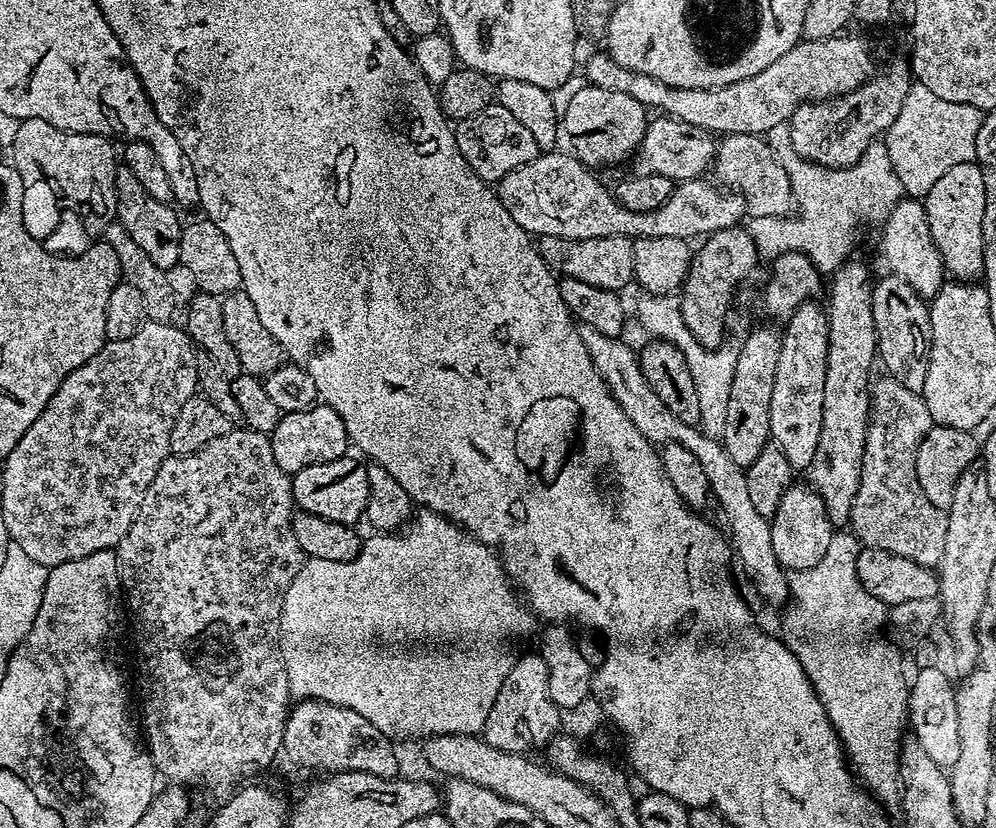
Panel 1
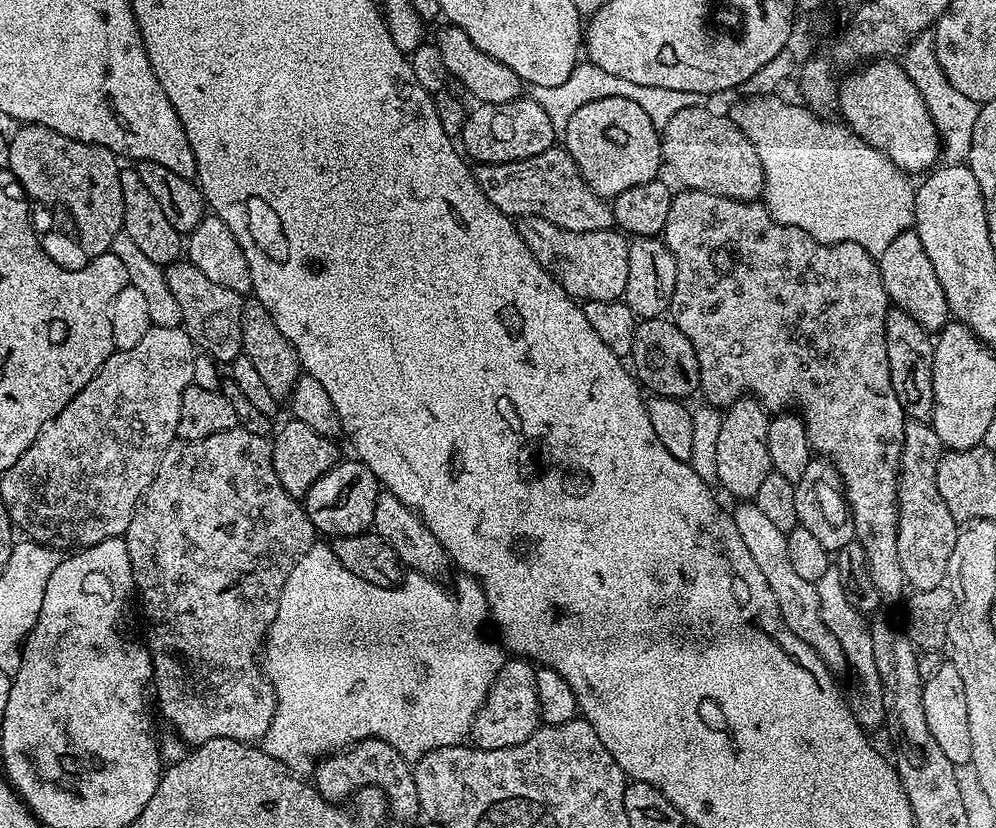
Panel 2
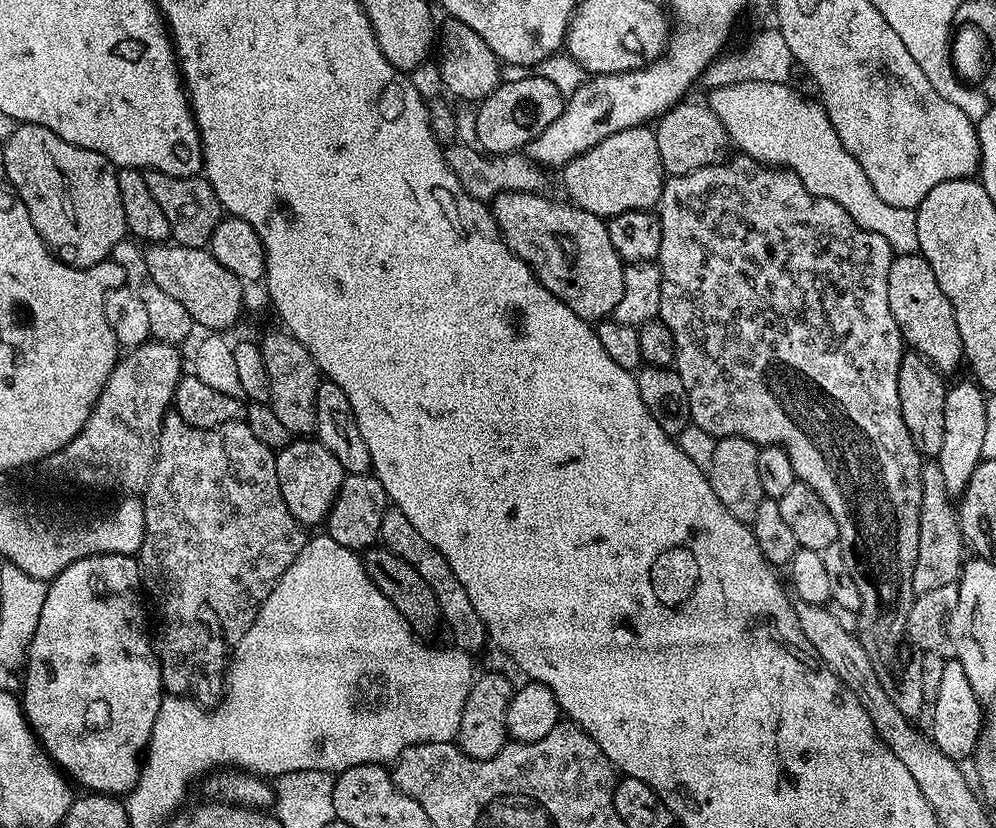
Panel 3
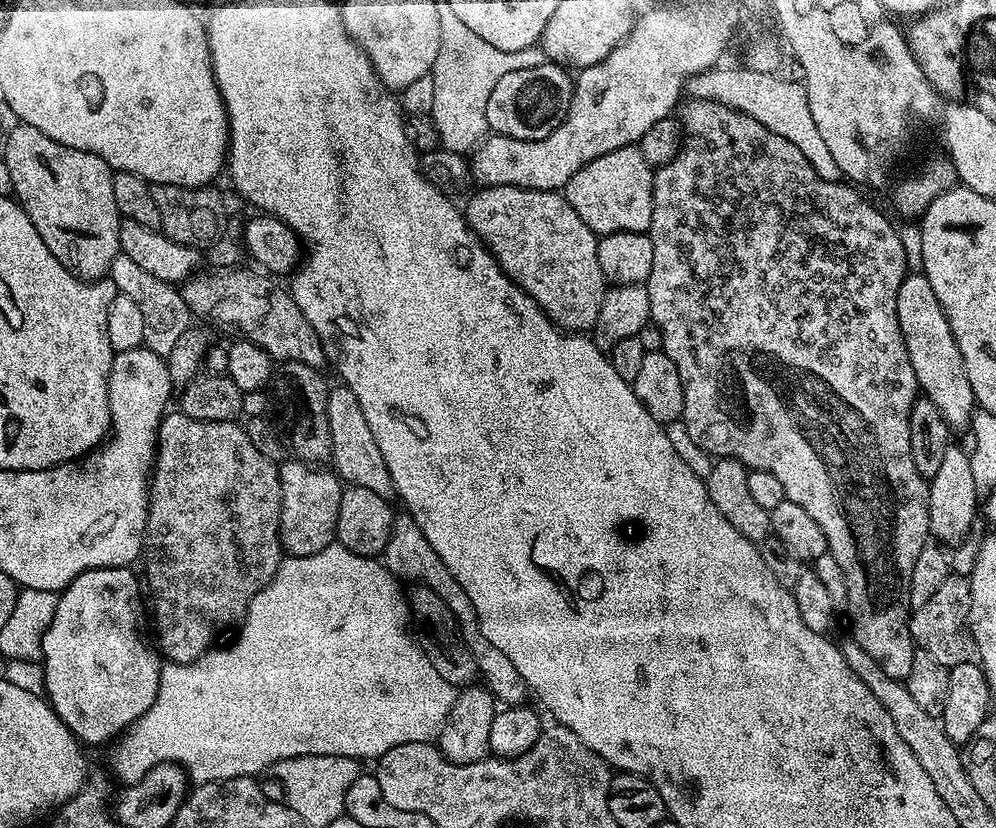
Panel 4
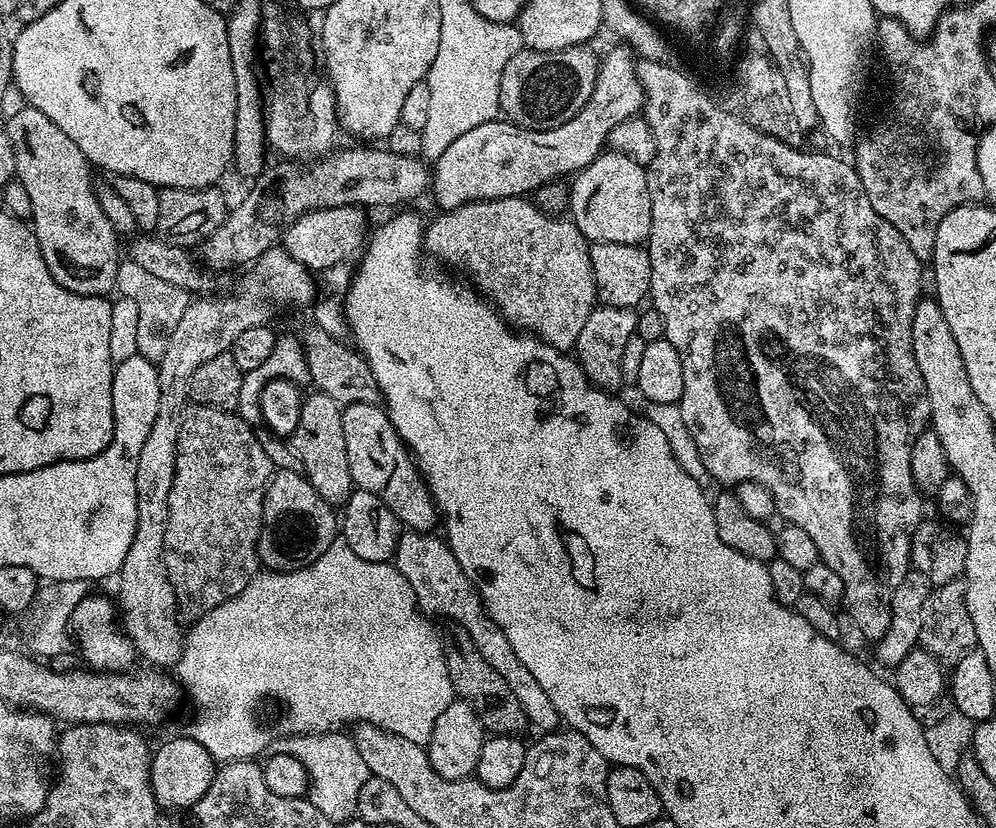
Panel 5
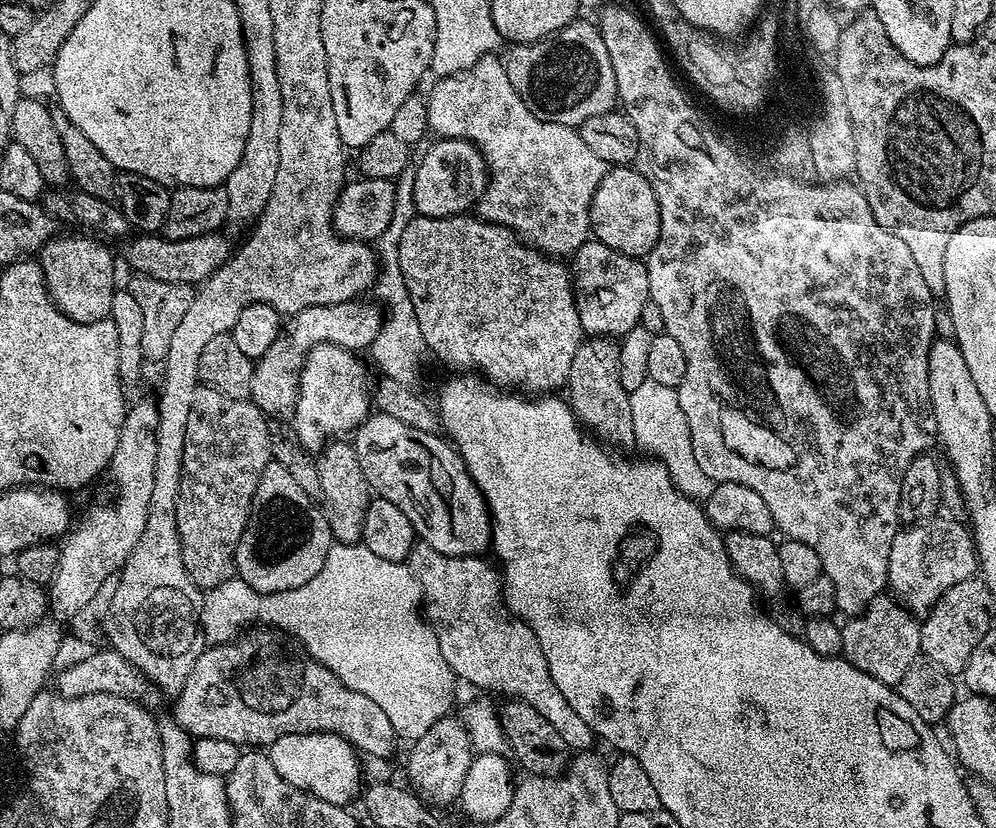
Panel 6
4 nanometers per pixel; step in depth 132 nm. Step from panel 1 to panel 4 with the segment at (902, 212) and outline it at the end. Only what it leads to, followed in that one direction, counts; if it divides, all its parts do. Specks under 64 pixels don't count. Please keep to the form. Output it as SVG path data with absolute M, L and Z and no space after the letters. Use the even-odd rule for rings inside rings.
M909 274L904 277L902 286L898 286L898 326L910 354L910 366L914 366L919 391L938 406L949 429L967 429L972 422L972 413L978 408L974 390L970 390L970 378L966 378L962 354L942 310L942 302L938 302L934 286L930 286L922 274Z

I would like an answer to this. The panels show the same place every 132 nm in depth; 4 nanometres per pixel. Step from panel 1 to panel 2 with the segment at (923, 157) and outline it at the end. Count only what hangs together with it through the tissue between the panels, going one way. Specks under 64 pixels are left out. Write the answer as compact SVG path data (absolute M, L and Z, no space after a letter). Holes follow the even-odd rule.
M921 34L908 45L902 56L902 67L906 70L910 82L918 86L918 94L922 94L922 102L926 102L926 110L940 132L943 159L949 164L965 163L970 154L974 138L974 122L978 122L980 105L966 98L966 94L954 90L954 86L948 81L938 62L936 42L931 35Z

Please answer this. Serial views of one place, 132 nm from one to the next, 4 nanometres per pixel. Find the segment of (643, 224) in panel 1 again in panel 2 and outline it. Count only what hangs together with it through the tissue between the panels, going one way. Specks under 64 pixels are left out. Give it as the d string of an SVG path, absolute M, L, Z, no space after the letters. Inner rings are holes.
M563 147L547 148L542 154L525 160L501 164L476 164L474 175L482 194L498 206L507 216L537 216L575 232L609 230L613 227L611 203L605 197L594 194L582 178L572 155Z

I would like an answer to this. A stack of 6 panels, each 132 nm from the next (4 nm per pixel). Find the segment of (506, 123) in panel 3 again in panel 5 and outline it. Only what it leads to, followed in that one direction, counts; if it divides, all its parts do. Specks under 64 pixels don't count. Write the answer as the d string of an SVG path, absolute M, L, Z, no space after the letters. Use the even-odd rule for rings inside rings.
M579 44L566 50L523 50L514 54L502 71L500 112L512 123L530 130L550 130L570 122L590 102L590 94L594 94L600 60L590 49Z

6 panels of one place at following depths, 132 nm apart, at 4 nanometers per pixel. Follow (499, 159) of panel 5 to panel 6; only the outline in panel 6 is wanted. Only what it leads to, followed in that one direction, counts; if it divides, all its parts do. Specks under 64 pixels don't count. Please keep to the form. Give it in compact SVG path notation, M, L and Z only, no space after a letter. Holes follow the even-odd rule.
M468 140L435 141L424 152L424 157L415 161L414 206L421 216L459 216L471 206L479 205L480 195L488 187L488 167L482 154Z

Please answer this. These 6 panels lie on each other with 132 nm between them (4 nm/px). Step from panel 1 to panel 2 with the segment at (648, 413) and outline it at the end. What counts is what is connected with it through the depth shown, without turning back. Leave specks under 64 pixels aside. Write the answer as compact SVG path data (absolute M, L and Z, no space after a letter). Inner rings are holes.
M740 502L735 506L737 508L731 509L730 512L734 526L738 526L738 534L742 534L742 542L746 542L746 550L750 550L758 570L762 570L766 582L770 582L770 590L774 590L774 602L778 602L778 610L786 626L795 636L802 638L802 642L806 642L816 651L829 672L839 674L840 671L845 671L848 668L848 659L842 650L842 642L834 638L834 634L822 618L815 584L806 582L806 578L801 578L794 571L794 565L790 563L786 533L778 530L778 526L774 526L774 522L770 522L770 518L766 518L766 514L758 510L755 502Z

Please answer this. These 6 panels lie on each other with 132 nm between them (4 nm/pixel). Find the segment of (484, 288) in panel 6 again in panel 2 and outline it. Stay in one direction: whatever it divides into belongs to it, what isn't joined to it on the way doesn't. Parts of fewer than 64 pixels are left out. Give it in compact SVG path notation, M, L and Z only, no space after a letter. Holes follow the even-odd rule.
M537 216L519 217L515 225L530 254L534 254L534 258L565 288L569 296L580 302L619 300L623 297L626 274L630 274L629 241L625 233L619 230L575 232L554 226L554 222L546 222L546 218Z

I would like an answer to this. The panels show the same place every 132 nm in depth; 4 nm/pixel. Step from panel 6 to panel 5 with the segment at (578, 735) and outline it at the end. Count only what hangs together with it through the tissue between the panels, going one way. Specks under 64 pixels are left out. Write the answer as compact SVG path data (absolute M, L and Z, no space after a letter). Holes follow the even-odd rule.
M401 531L394 563L397 570L406 578L406 582L410 582L416 595L416 605L421 612L432 618L449 616L447 619L451 623L460 624L466 630L466 634L470 634L479 653L498 670L498 674L502 674L502 678L506 678L506 686L514 690L514 698L518 698L522 710L526 710L529 725L533 729L537 728L537 733L540 734L557 731L561 727L562 718L558 710L554 710L554 702L550 702L546 690L538 686L534 674L530 674L530 670L526 670L526 666L518 662L518 654L510 650L506 634L502 634L499 626L488 619L476 587L470 582L470 578L466 578L462 566L458 566L458 558L454 558L454 554L448 549L447 540L432 532Z

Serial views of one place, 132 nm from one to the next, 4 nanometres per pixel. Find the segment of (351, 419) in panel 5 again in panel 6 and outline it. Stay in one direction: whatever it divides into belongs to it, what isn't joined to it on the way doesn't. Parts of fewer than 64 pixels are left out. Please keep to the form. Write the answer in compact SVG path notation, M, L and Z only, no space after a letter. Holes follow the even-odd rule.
M372 414L356 429L354 447L369 488L376 496L386 498L386 502L394 502L410 518L423 543L447 556L489 551L492 518L488 504L470 478L464 459L443 435L416 430L386 415Z

